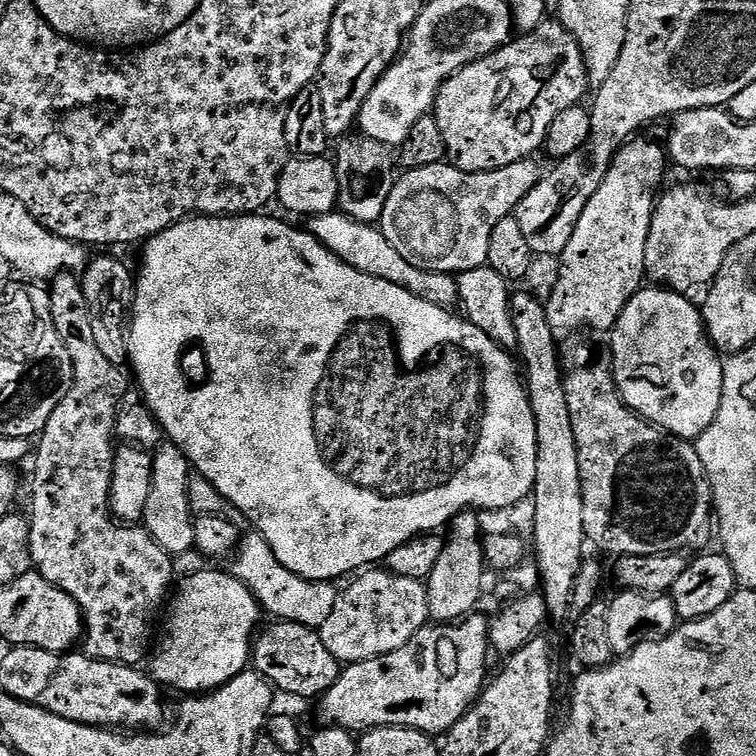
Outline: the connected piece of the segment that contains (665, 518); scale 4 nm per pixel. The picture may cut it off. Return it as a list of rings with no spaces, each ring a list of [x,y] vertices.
[[[607,359],[592,360],[589,364],[580,364],[577,368],[567,369],[564,377],[566,390],[566,403],[570,406],[570,422],[574,422],[574,442],[578,446],[578,474],[582,478],[582,526],[589,545],[609,552],[612,558],[633,556],[634,554],[662,554],[663,552],[687,553],[688,548],[707,549],[708,539],[714,536],[714,509],[712,506],[712,488],[708,485],[708,475],[704,472],[702,458],[698,458],[696,446],[693,441],[684,440],[673,432],[653,424],[651,420],[644,419],[632,411],[625,404],[616,389],[616,378],[612,375],[612,366]]]

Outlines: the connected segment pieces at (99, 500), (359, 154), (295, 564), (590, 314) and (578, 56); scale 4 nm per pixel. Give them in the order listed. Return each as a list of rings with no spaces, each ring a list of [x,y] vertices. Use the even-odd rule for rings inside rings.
[[[72,270],[57,273],[50,281],[48,297],[54,330],[58,330],[58,338],[62,338],[66,354],[70,354],[72,371],[62,395],[56,401],[54,414],[50,414],[43,432],[39,433],[38,443],[30,460],[32,497],[29,498],[28,510],[26,509],[29,528],[26,552],[29,557],[32,555],[31,567],[42,578],[46,578],[46,582],[70,594],[70,598],[80,607],[80,613],[84,616],[84,655],[93,656],[95,660],[112,660],[116,664],[136,666],[141,663],[139,660],[144,655],[144,659],[149,655],[156,611],[161,611],[174,584],[172,557],[166,550],[162,550],[162,546],[158,546],[158,542],[154,542],[152,535],[143,526],[132,522],[117,522],[108,506],[116,411],[126,383],[117,364],[110,362],[98,350],[91,321],[92,308],[83,296],[81,277]]]
[[[348,134],[339,141],[334,155],[335,176],[338,184],[337,209],[344,216],[354,218],[355,221],[363,224],[379,223],[382,210],[385,208],[386,199],[389,197],[393,184],[396,183],[397,173],[392,173],[392,164],[394,168],[394,152],[389,145],[382,142],[374,142],[370,137],[363,134]]]
[[[245,214],[243,216],[189,216],[186,220],[179,220],[172,224],[166,230],[162,230],[156,236],[150,237],[143,245],[144,257],[140,260],[140,277],[138,275],[134,280],[134,289],[136,288],[136,301],[130,304],[130,327],[126,332],[126,343],[128,345],[127,363],[132,363],[132,372],[136,375],[140,395],[143,396],[145,403],[153,414],[153,418],[160,424],[163,435],[171,443],[177,444],[186,454],[189,465],[199,475],[205,476],[211,484],[216,487],[218,494],[222,494],[230,501],[235,508],[242,513],[243,519],[252,523],[251,527],[270,542],[270,550],[294,574],[298,574],[307,580],[326,580],[329,582],[339,581],[339,576],[344,576],[347,572],[355,573],[365,566],[375,565],[383,561],[398,546],[402,546],[406,541],[411,540],[413,536],[421,534],[432,534],[437,530],[443,529],[449,523],[449,520],[457,512],[464,509],[481,510],[480,508],[508,508],[511,504],[516,504],[519,500],[527,501],[532,495],[532,486],[534,483],[534,449],[536,446],[536,423],[530,410],[530,402],[527,395],[522,394],[522,372],[518,367],[517,361],[512,360],[505,349],[497,346],[493,340],[486,338],[478,326],[465,320],[463,315],[455,311],[438,306],[426,298],[410,296],[402,286],[394,286],[394,282],[386,282],[374,278],[370,274],[362,274],[354,270],[354,266],[346,266],[333,252],[326,250],[322,242],[312,235],[311,231],[295,228],[292,224],[287,224],[284,220],[275,220],[268,214]],[[187,344],[200,344],[204,351],[204,360],[208,363],[208,381],[195,388],[188,384],[184,377],[184,372],[180,369],[180,355],[184,352]]]
[[[639,139],[629,140],[616,151],[612,165],[606,170],[606,178],[602,178],[602,186],[598,186],[597,192],[586,202],[566,248],[559,254],[560,269],[556,272],[556,285],[546,299],[550,330],[556,335],[557,341],[564,342],[567,336],[583,328],[593,328],[596,332],[604,333],[615,328],[626,302],[645,283],[646,238],[658,199],[656,187],[664,180],[666,152],[652,140]]]
[[[546,18],[533,32],[519,38],[458,70],[436,94],[434,115],[444,151],[447,159],[464,172],[489,172],[535,157],[535,152],[545,147],[554,118],[562,110],[579,105],[584,100],[583,96],[589,95],[588,71],[582,50],[574,37],[561,26],[559,19]]]

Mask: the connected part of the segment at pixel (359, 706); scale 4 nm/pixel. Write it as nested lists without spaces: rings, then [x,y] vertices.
[[[469,614],[459,622],[436,622],[419,628],[414,638],[410,638],[404,646],[398,646],[393,652],[347,665],[334,686],[330,686],[319,697],[320,716],[325,720],[323,723],[347,730],[398,726],[429,734],[447,734],[476,703],[486,684],[484,671],[488,668],[488,652],[490,653],[486,643],[489,621],[476,615]]]

